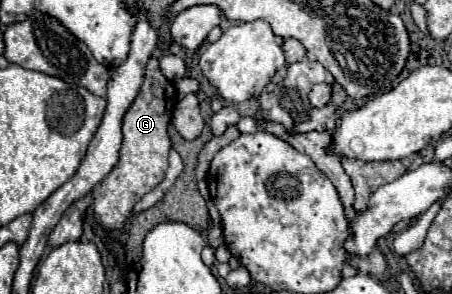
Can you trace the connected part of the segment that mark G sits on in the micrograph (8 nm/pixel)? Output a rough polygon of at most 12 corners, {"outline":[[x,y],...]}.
{"outline":[[149,59],[94,217],[123,229],[167,171],[177,95]]}

